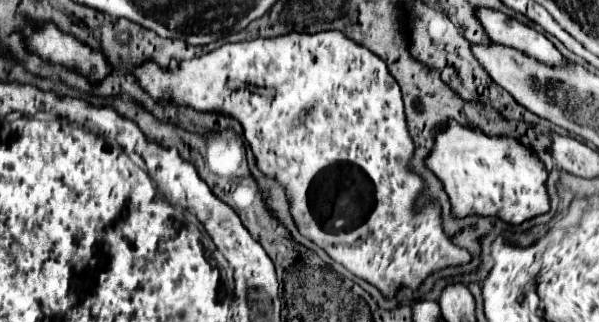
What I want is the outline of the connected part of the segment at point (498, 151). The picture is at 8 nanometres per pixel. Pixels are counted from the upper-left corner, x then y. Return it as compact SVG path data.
M448 119L446 127L434 135L434 147L424 165L442 181L450 197L452 217L468 215L498 217L506 223L520 225L550 209L544 163L526 145L504 135L484 135L478 127L462 127Z

